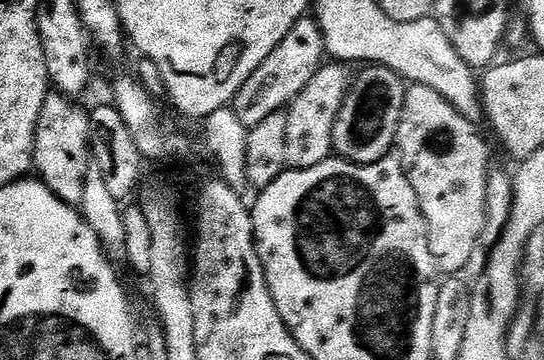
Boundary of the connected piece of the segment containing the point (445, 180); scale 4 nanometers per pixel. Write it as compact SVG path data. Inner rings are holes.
M420 84L408 87L395 142L403 168L417 194L421 214L427 223L427 245L431 259L436 269L443 274L462 273L462 268L474 258L475 247L483 240L483 223L487 220L485 194L489 167L487 168L487 152L483 149L483 136L475 128L478 127L466 120L448 100L441 98L437 90Z

